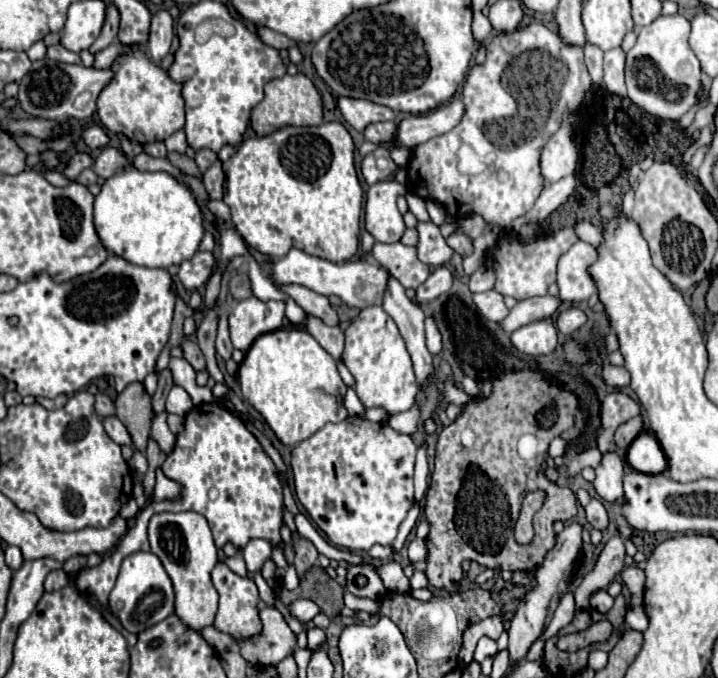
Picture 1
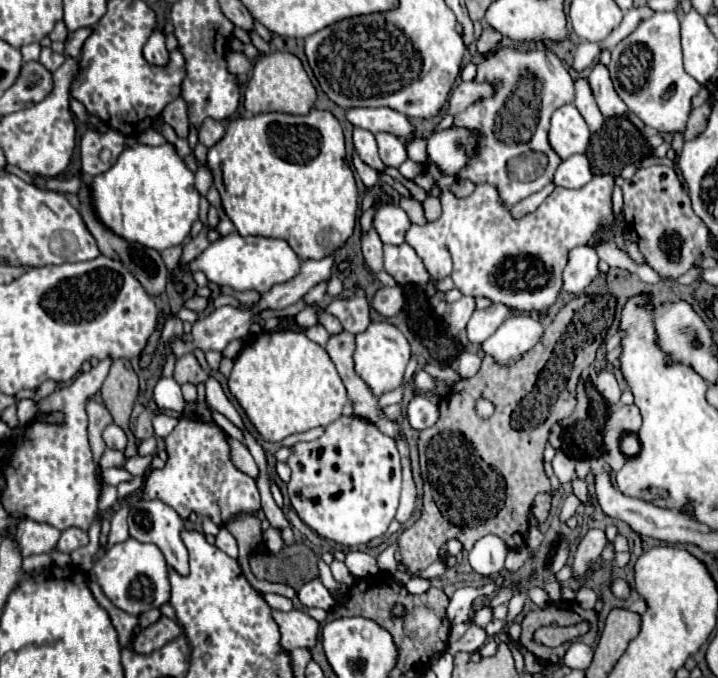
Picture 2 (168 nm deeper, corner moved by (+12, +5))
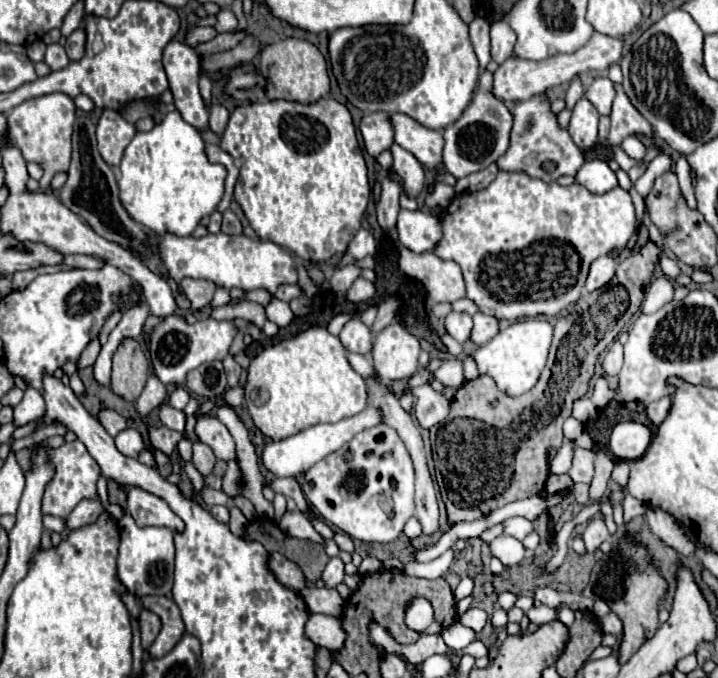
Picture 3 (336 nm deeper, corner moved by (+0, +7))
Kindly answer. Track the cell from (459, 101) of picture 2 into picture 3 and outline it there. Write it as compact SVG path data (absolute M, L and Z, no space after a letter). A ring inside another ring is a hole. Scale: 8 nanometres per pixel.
M594 32L592 38L588 40L586 46L582 46L580 50L572 52L572 54L556 54L548 60L524 60L524 58L508 58L504 64L498 66L498 70L494 72L494 84L492 84L492 92L496 94L496 98L500 100L528 100L530 96L544 92L548 88L560 86L564 82L570 82L574 76L584 74L584 72L596 72L596 70L606 70L610 64L620 62L622 58L622 40L620 38L610 38L604 34Z

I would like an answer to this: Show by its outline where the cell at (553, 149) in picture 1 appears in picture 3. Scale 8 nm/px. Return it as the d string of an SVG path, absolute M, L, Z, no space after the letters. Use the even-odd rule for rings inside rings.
M580 98L572 108L568 132L580 150L588 150L598 140L598 116L598 110L586 98Z

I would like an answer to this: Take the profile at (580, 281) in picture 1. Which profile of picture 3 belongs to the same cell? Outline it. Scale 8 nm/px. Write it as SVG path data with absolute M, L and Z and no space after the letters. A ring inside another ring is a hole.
M612 256L596 258L596 262L592 262L592 266L590 266L590 274L588 274L588 280L586 280L586 290L592 292L592 290L598 290L604 284L608 284L610 278L614 276L614 270L616 270L616 260Z

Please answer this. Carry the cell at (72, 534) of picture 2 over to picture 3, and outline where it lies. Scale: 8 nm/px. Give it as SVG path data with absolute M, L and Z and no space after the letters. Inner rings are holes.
M82 500L66 520L68 530L78 530L78 528L84 528L84 526L90 526L92 522L98 520L102 510L104 508L102 508L100 500Z

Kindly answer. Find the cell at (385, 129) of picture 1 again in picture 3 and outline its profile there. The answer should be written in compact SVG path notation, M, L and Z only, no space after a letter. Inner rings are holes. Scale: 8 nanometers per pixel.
M392 144L390 152L392 152L392 158L394 158L392 168L402 178L404 192L408 196L416 198L418 192L424 188L424 168L420 166L420 162L416 162L416 158L412 154L408 154L408 150L404 150L398 144Z

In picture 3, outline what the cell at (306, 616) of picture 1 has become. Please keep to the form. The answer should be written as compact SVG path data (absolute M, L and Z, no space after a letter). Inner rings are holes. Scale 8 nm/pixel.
M338 556L330 558L330 562L326 564L326 568L322 572L322 580L324 580L326 588L336 588L344 580L344 564Z

